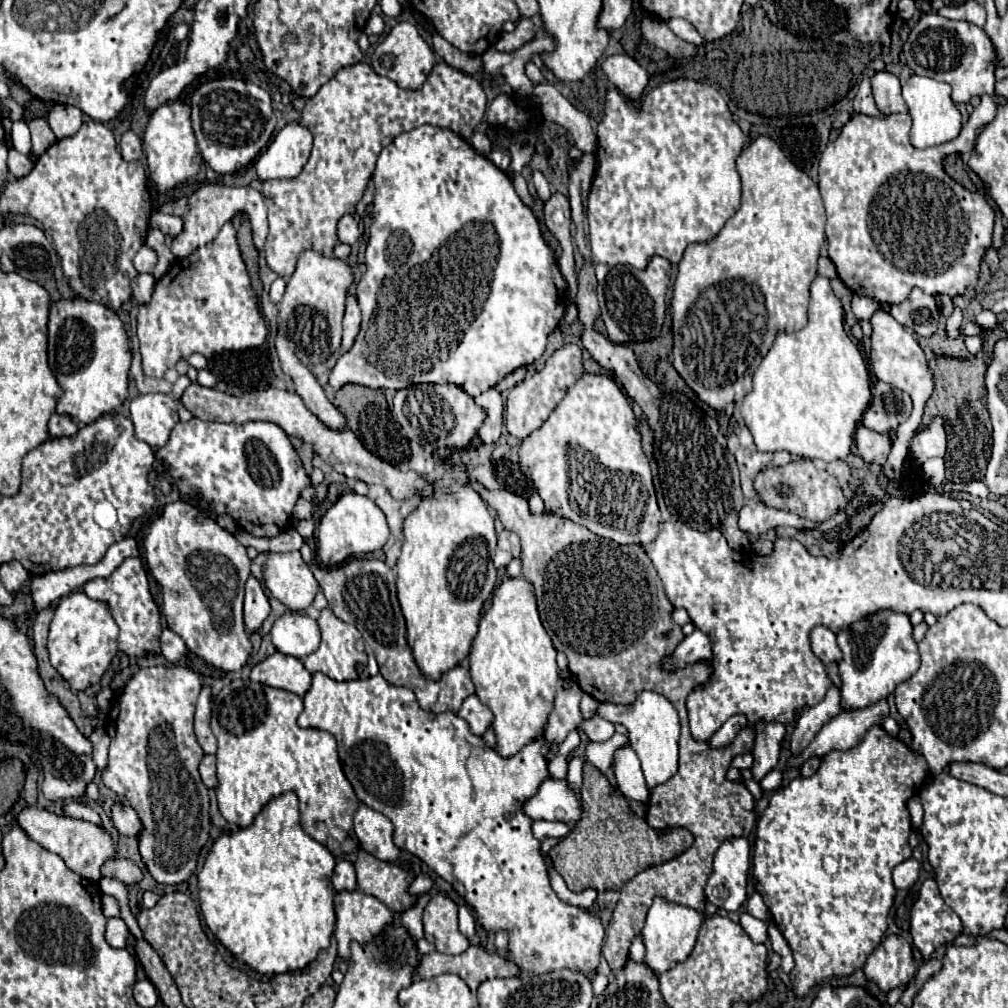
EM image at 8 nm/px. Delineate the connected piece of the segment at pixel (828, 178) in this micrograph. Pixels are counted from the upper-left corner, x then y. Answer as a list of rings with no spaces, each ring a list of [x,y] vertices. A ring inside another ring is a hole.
[[[983,95],[979,107],[975,107],[967,123],[963,123],[959,137],[937,147],[917,149],[911,145],[909,113],[887,117],[853,115],[843,125],[839,137],[827,145],[819,161],[819,191],[827,209],[827,251],[837,267],[839,279],[853,293],[871,297],[877,303],[895,305],[905,301],[913,287],[929,295],[945,293],[957,297],[977,283],[979,263],[993,243],[995,213],[979,193],[969,193],[945,173],[943,159],[951,153],[971,151],[979,129],[993,121],[995,109],[997,105],[991,95]]]

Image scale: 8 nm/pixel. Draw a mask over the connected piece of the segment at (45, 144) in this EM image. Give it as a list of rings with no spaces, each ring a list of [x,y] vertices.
[[[29,119],[27,125],[33,139],[33,155],[41,157],[41,153],[45,153],[45,149],[49,149],[49,145],[53,145],[53,141],[57,139],[45,119]]]

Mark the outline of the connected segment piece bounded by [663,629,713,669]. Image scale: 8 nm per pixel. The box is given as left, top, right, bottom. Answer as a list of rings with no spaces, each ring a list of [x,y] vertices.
[[[695,629],[691,635],[687,635],[679,643],[679,647],[675,649],[675,653],[671,657],[663,659],[663,667],[677,669],[677,667],[685,667],[685,665],[691,665],[697,661],[709,661],[711,655],[713,655],[713,649],[711,649],[709,637],[705,637],[705,633]]]

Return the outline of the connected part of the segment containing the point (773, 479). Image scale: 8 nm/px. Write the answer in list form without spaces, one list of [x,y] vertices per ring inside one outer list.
[[[809,459],[793,461],[783,467],[767,467],[759,471],[753,485],[765,505],[773,509],[797,513],[799,517],[811,519],[815,523],[827,521],[829,517],[833,517],[837,511],[845,509],[847,505],[847,499],[839,487],[839,481],[825,469],[817,469]]]

